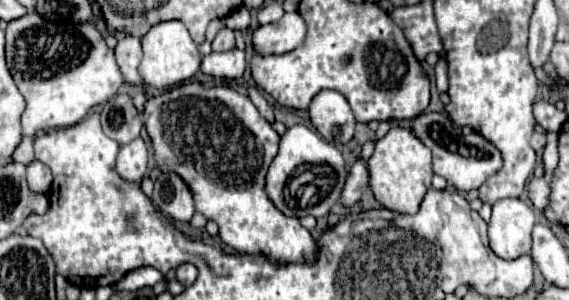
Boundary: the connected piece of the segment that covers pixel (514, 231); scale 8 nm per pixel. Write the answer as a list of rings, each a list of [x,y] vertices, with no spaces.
[[[501,199],[493,205],[489,219],[489,243],[497,257],[517,259],[531,251],[533,209],[521,199]]]

